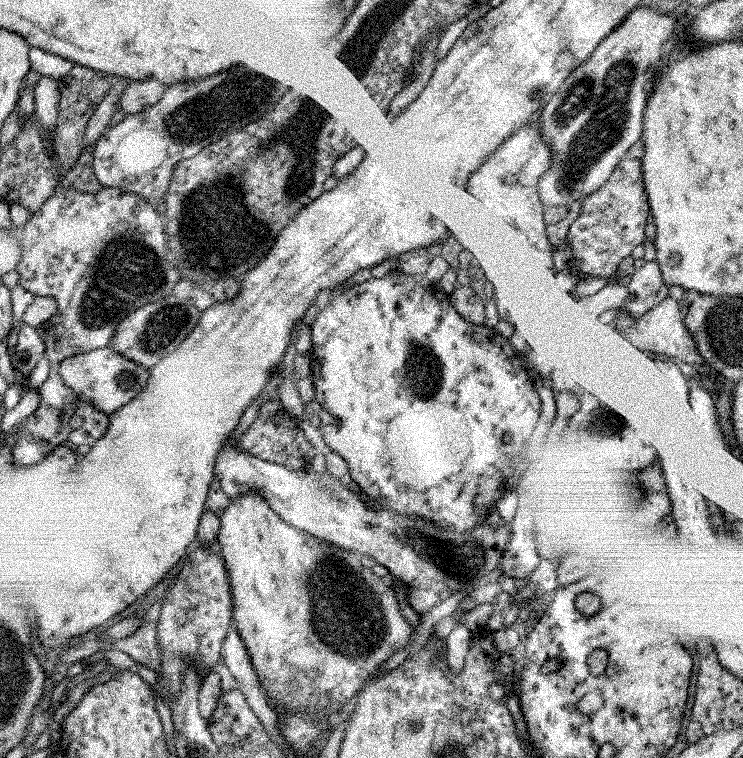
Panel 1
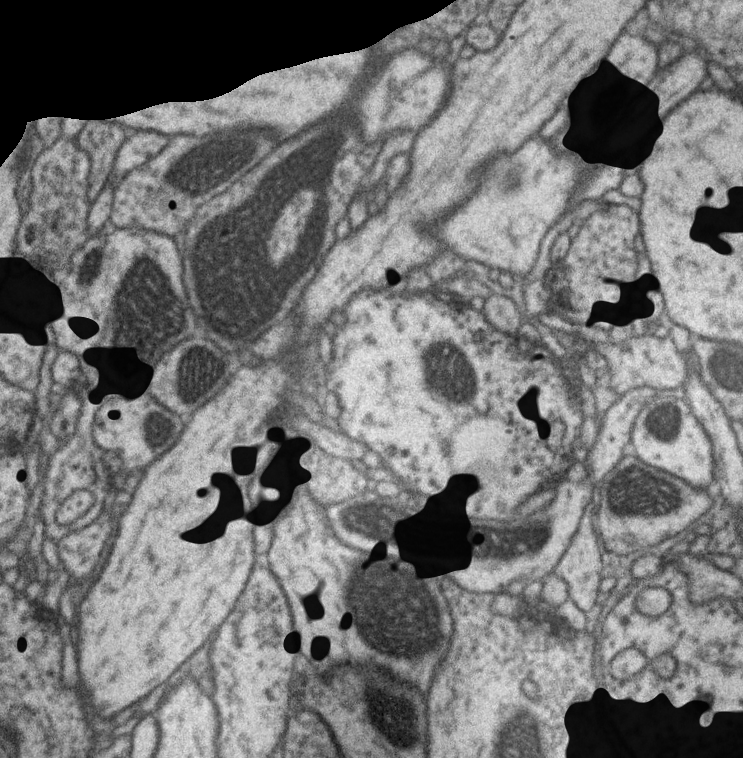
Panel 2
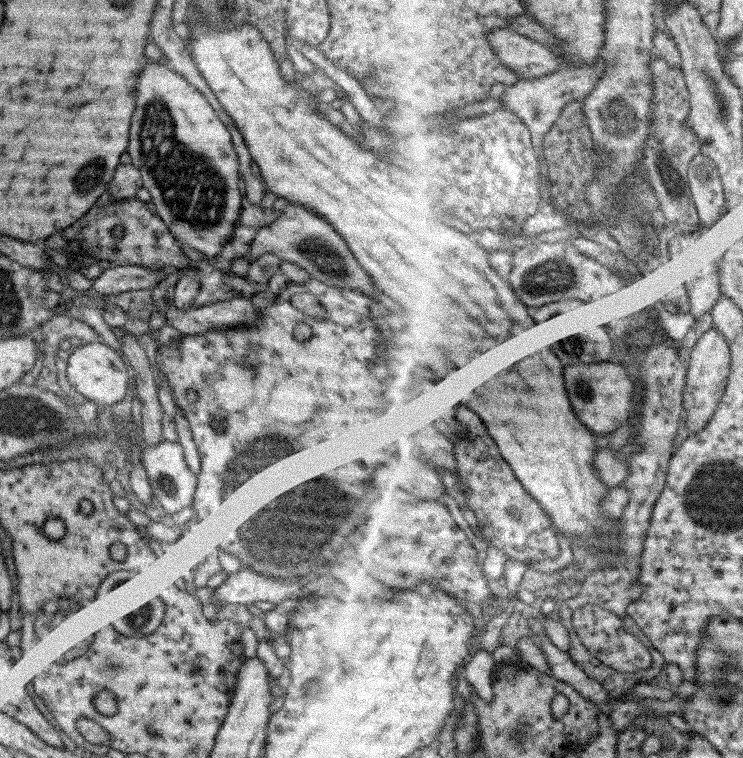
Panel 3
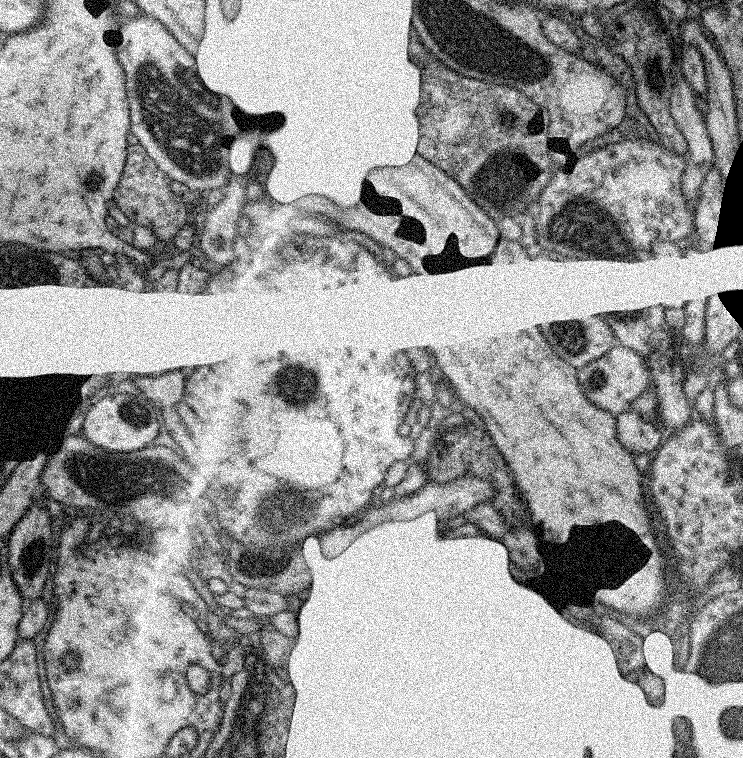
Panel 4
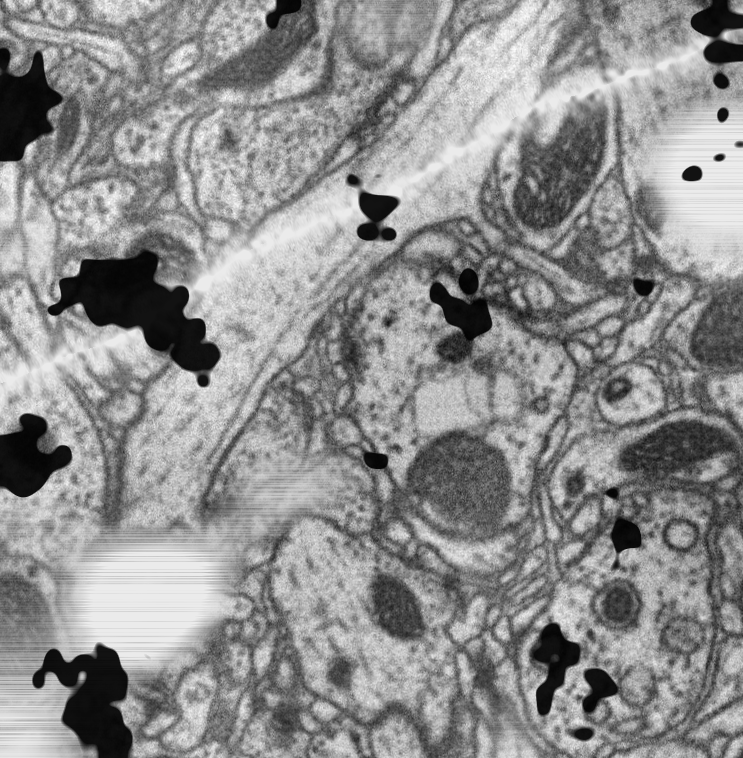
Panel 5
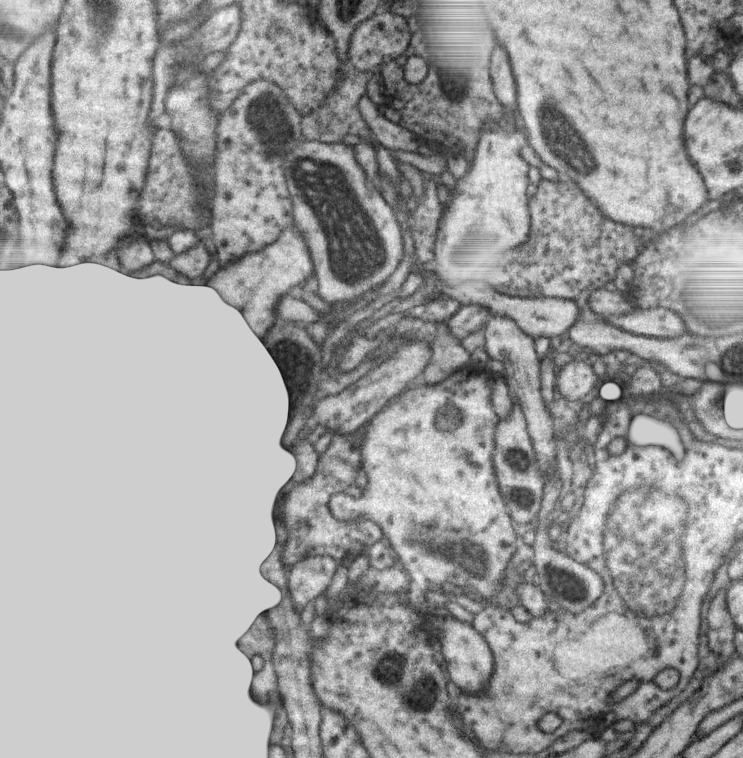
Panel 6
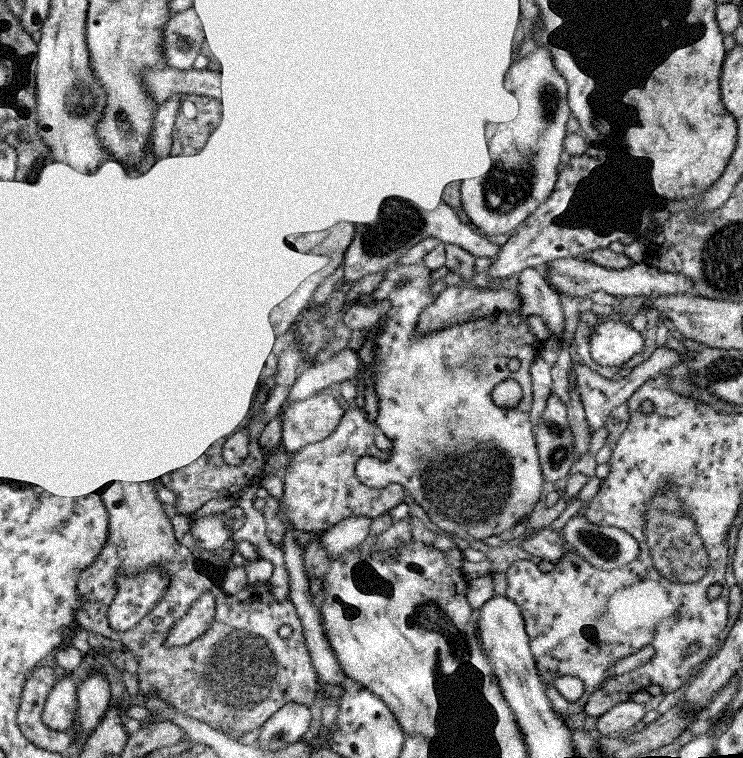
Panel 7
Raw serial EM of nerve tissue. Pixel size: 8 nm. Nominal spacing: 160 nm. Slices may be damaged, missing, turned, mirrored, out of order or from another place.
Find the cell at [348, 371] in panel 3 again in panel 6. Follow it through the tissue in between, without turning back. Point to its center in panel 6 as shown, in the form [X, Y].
[430, 485]

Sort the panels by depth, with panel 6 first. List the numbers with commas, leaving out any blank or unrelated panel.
6, 7, 3, 5, 4, 1, 2

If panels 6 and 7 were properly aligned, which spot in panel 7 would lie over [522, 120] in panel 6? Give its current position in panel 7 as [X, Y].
[553, 82]

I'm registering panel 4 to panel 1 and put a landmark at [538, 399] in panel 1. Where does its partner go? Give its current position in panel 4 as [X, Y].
[194, 384]

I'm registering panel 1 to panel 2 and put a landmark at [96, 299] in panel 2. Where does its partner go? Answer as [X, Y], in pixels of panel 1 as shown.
[64, 248]

